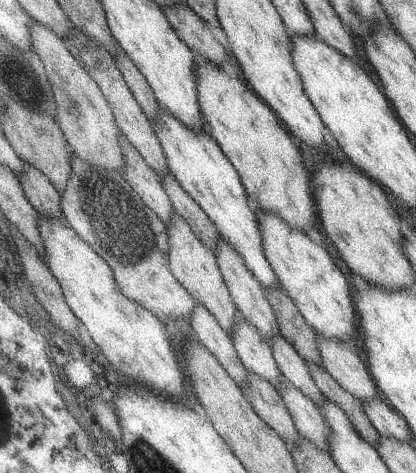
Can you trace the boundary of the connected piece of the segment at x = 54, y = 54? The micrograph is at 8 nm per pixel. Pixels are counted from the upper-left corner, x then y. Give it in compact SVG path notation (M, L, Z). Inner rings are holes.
M32 20L29 36L31 49L42 60L50 80L56 102L56 119L67 139L70 153L80 156L91 166L120 170L123 173L124 156L119 144L119 135L122 133L98 84L68 51L62 37L52 30Z

